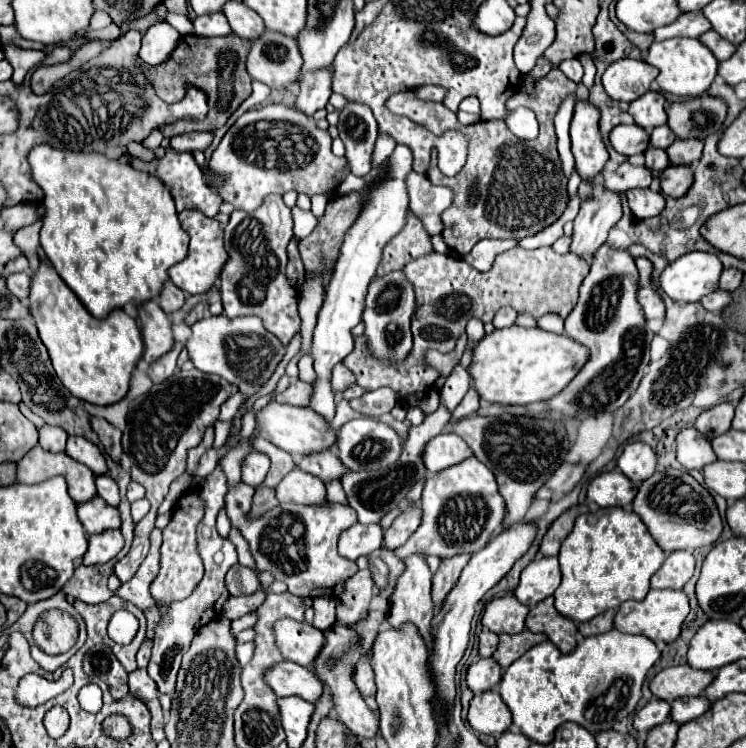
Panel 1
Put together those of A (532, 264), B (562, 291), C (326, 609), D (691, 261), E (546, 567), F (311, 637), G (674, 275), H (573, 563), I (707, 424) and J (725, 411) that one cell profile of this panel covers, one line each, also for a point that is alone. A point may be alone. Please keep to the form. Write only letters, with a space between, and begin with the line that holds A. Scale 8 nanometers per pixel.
A B
C
D G
E
F
H
I J

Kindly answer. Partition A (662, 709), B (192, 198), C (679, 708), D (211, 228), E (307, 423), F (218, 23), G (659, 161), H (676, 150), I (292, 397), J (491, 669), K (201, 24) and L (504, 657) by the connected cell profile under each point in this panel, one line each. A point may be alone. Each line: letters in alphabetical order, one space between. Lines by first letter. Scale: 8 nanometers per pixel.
A
B
C
D
E
F K
G
H
I
J
L

